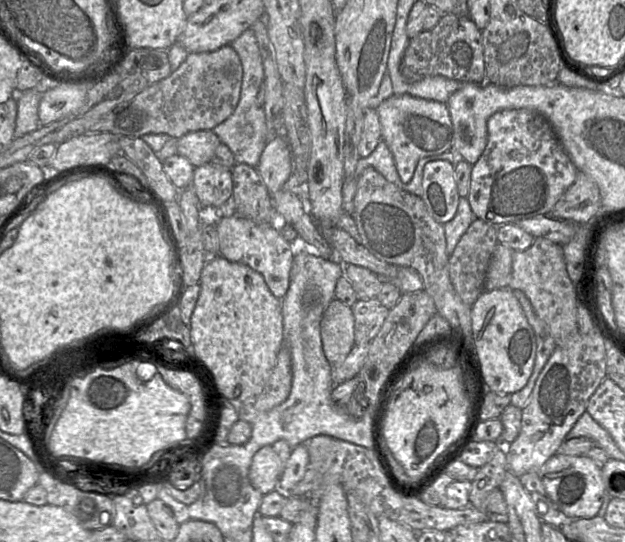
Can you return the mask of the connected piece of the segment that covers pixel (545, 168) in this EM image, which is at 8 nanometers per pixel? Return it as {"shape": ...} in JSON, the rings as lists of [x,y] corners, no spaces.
{"shape":[[[505,109],[488,119],[487,133],[486,148],[472,166],[467,196],[476,218],[500,226],[550,215],[578,174],[550,122],[529,109]]]}

